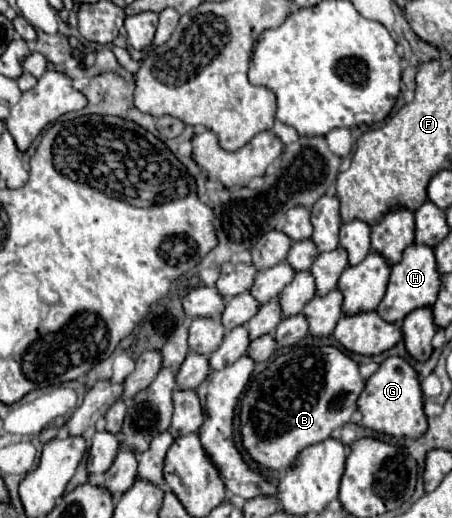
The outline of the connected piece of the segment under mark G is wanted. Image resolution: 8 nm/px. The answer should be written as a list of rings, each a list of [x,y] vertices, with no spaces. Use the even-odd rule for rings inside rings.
[[[389,356],[379,370],[367,380],[367,386],[359,398],[359,410],[363,414],[359,426],[365,430],[377,430],[387,434],[387,440],[399,440],[405,436],[421,436],[427,430],[427,416],[423,410],[423,392],[419,388],[417,370],[401,356]]]

